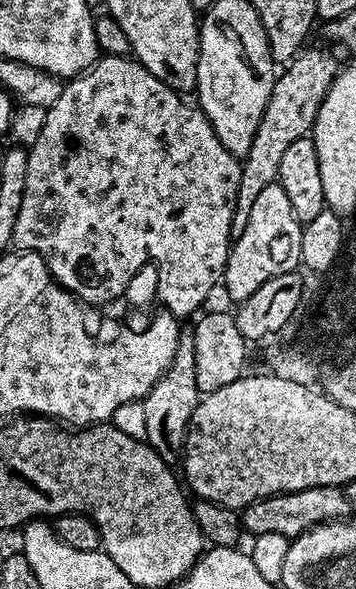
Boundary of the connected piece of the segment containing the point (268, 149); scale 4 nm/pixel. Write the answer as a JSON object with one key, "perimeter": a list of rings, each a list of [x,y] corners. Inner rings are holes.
{"perimeter":[[[307,47],[284,69],[287,70],[284,73],[282,70],[275,78],[270,101],[266,105],[261,123],[258,124],[253,146],[243,158],[240,166],[242,175],[238,181],[237,199],[235,200],[233,219],[230,223],[230,233],[233,237],[239,236],[245,229],[257,196],[265,187],[278,180],[281,155],[285,155],[289,143],[297,143],[297,139],[306,137],[312,132],[317,111],[337,72],[337,64],[335,65],[334,59],[325,50],[308,49]]]}

